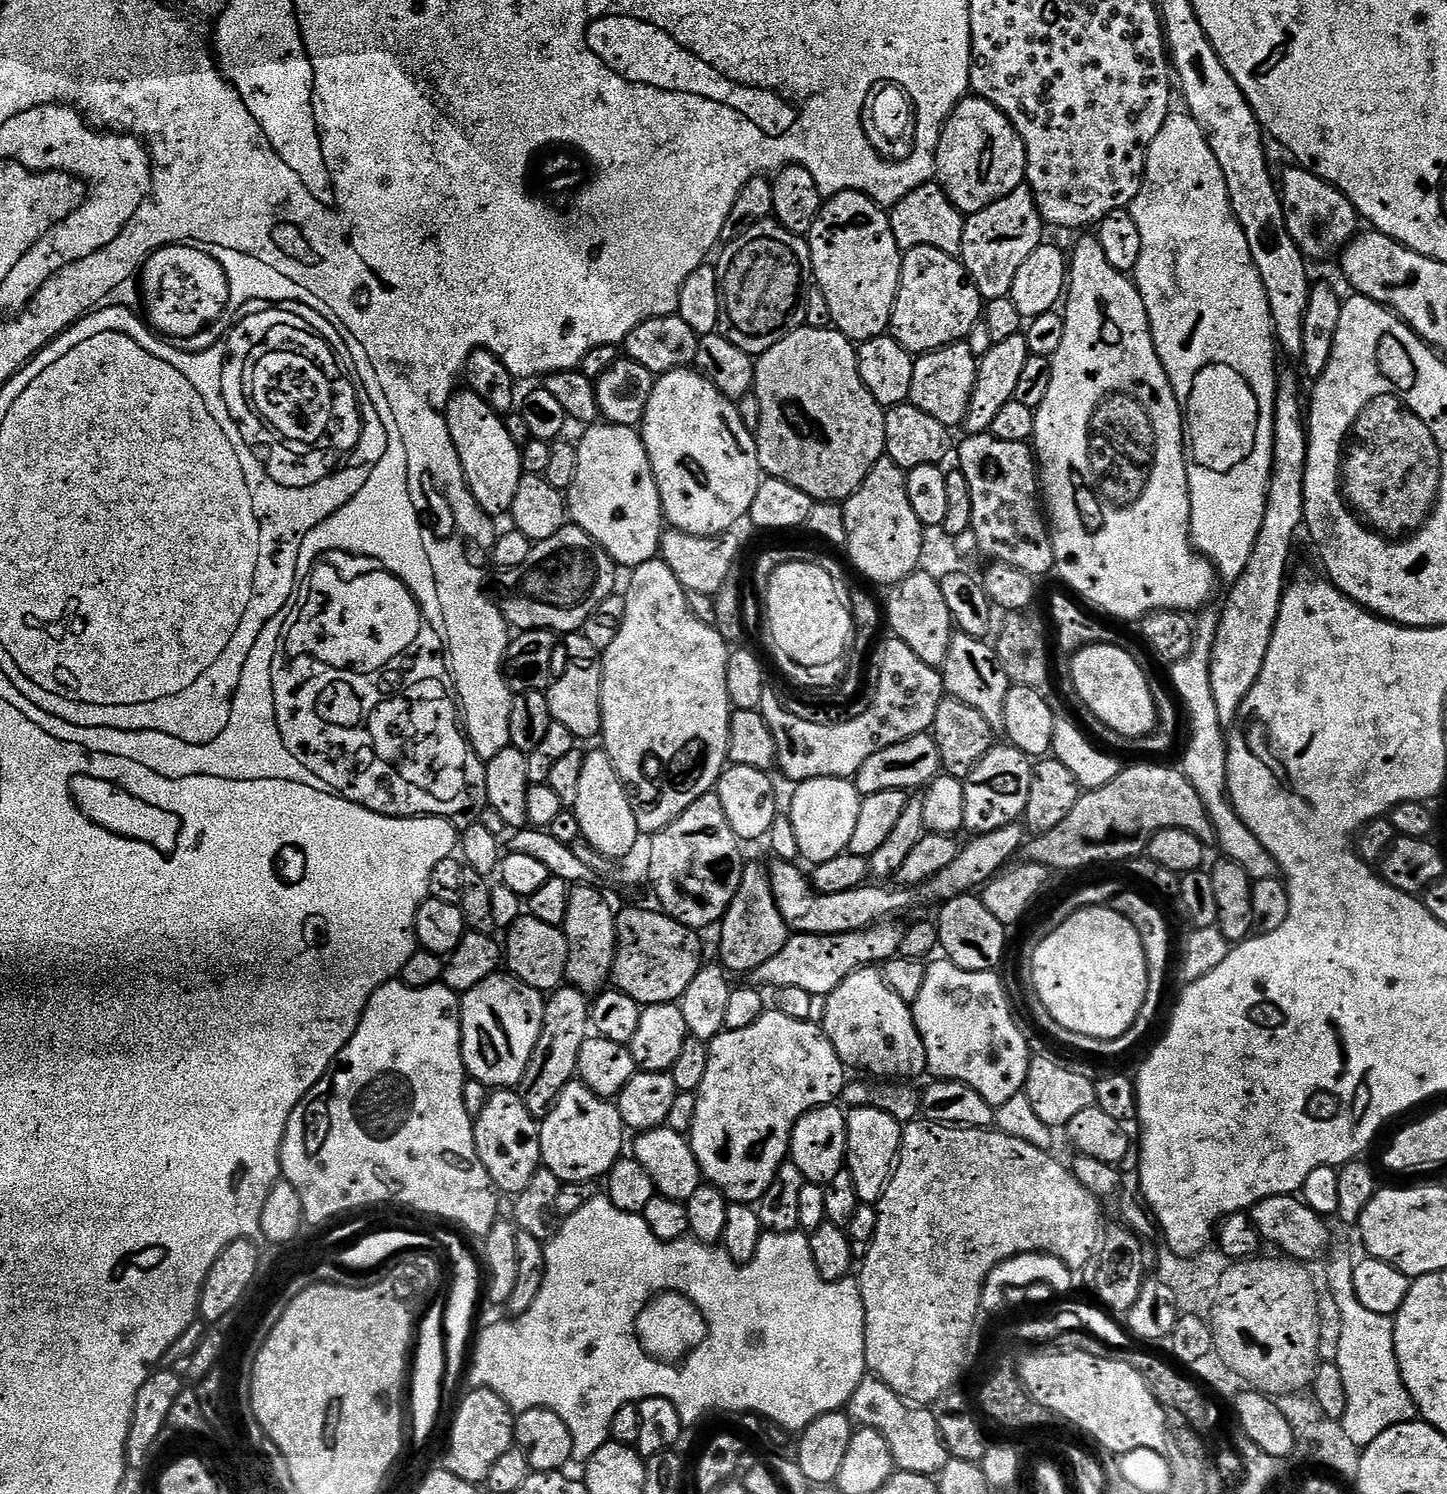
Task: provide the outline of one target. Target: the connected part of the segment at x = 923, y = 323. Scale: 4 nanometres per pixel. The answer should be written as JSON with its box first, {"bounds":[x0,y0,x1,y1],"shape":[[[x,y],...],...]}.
{"bounds":[890,246,986,354],"shape":[[[918,246],[917,248],[907,249],[903,253],[900,261],[900,285],[898,286],[898,294],[896,295],[896,305],[892,311],[892,322],[890,325],[890,335],[896,339],[902,347],[911,354],[923,354],[925,352],[933,352],[939,348],[944,348],[947,344],[958,344],[969,339],[968,335],[971,334],[982,320],[982,313],[986,307],[986,301],[983,296],[980,295],[978,286],[972,281],[968,271],[964,269],[963,263],[957,257],[946,254],[942,250],[938,250],[934,246]]]}

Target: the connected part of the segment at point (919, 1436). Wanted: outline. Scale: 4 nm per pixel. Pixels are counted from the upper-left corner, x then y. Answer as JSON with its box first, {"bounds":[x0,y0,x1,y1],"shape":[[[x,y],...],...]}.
{"bounds":[846,1375,950,1478],"shape":[[[865,1375],[864,1380],[858,1382],[858,1390],[850,1394],[846,1411],[853,1425],[878,1430],[878,1434],[886,1438],[886,1446],[890,1446],[892,1463],[901,1472],[936,1478],[950,1459],[946,1442],[942,1442],[942,1434],[938,1430],[938,1422],[931,1407],[917,1406],[903,1400],[897,1392],[890,1390],[890,1386],[886,1386],[886,1382],[882,1382],[874,1375]]]}

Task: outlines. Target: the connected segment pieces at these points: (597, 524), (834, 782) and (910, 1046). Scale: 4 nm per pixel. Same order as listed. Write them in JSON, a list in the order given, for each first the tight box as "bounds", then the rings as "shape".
[{"bounds":[566,422,666,570],"shape":[[[597,422],[591,426],[585,427],[583,432],[584,437],[578,440],[576,453],[574,455],[576,473],[572,476],[572,485],[566,488],[566,503],[571,523],[577,528],[586,530],[586,534],[590,534],[590,538],[594,538],[597,544],[603,548],[604,553],[621,569],[625,568],[625,570],[631,570],[637,568],[639,564],[645,564],[646,562],[657,559],[660,550],[660,537],[665,531],[666,521],[663,512],[663,504],[659,498],[658,486],[655,482],[654,470],[651,469],[650,458],[647,457],[646,446],[641,440],[641,433],[634,428],[627,428],[626,426],[618,426],[617,424],[609,424],[607,422]]]},{"bounds":[786,778,862,866],"shape":[[[814,778],[802,780],[795,785],[796,793],[792,796],[792,805],[786,808],[786,815],[794,826],[794,834],[798,837],[798,850],[803,859],[808,859],[812,866],[822,862],[830,862],[830,858],[838,858],[848,852],[850,837],[854,835],[854,826],[858,822],[858,810],[862,799],[860,792],[851,779]]]},{"bounds":[822,967,926,1082],"shape":[[[879,967],[858,969],[828,995],[822,1027],[845,1069],[853,1068],[856,1074],[884,1082],[912,1082],[915,1076],[925,1075],[926,1046],[918,1034],[909,1001],[890,987]]]}]

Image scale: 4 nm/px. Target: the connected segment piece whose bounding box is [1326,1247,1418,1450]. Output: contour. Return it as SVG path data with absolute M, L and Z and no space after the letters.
M1335 1248L1327 1257L1326 1277L1341 1314L1341 1337L1334 1362L1340 1368L1342 1386L1346 1386L1346 1414L1342 1423L1350 1442L1363 1450L1378 1434L1386 1434L1386 1430L1399 1424L1413 1423L1418 1413L1398 1366L1393 1317L1374 1314L1374 1310L1366 1310L1366 1306L1358 1302L1358 1294L1354 1294L1356 1264L1346 1249Z

